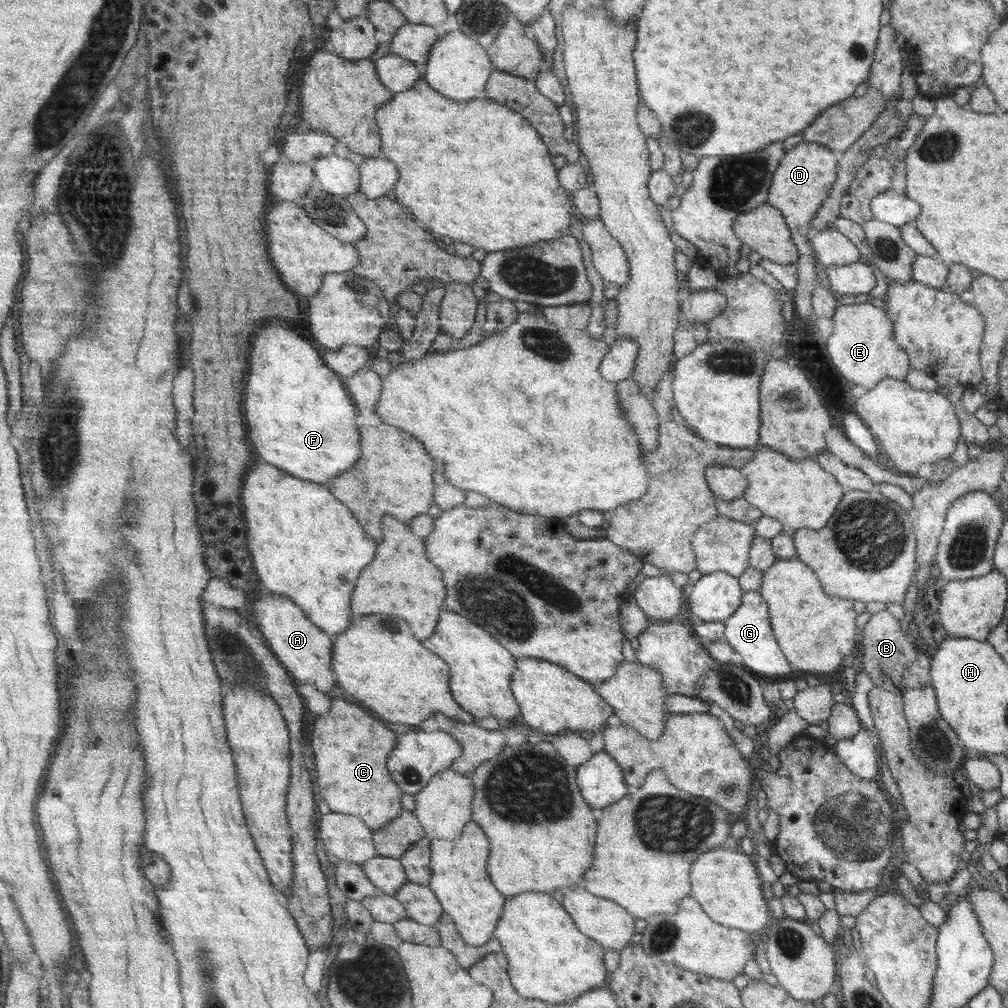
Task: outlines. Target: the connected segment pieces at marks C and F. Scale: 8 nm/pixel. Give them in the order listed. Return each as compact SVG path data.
M338 698L334 700L334 710L328 716L320 716L316 722L314 738L312 738L316 760L318 760L318 784L322 786L322 794L328 800L332 811L342 814L353 814L362 818L375 831L387 828L393 821L400 818L405 811L402 804L404 789L398 786L394 776L390 774L388 760L390 754L398 746L398 736L394 730L390 730L384 722L370 716L364 708Z
M274 318L269 320L266 325L257 331L256 342L252 343L252 370L249 370L249 381L246 386L245 406L246 417L248 417L249 428L252 429L252 440L256 442L257 450L262 456L262 460L272 463L274 466L279 466L282 470L290 474L296 475L298 478L304 480L311 480L312 482L319 482L320 484L328 485L332 478L342 476L344 472L348 472L352 466L356 466L356 462L362 458L362 436L358 430L358 412L359 407L353 398L350 390L346 390L342 378L338 373L322 358L320 350L308 342L306 338L302 338L296 330L286 328L286 319Z

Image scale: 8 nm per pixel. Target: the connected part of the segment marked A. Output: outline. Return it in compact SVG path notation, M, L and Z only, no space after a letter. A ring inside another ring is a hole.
M263 591L260 597L251 601L258 628L264 634L272 650L279 659L292 671L292 677L304 684L313 683L324 692L336 688L334 674L334 640L327 631L322 630L308 616L300 604L289 596Z

